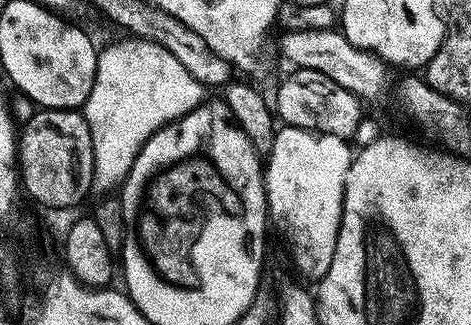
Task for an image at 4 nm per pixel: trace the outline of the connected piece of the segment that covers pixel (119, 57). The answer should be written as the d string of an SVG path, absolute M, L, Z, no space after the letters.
M126 40L124 45L112 45L108 49L102 49L98 55L96 67L96 79L92 91L88 95L84 106L86 122L90 124L92 131L92 147L94 148L94 183L95 190L110 191L113 187L121 186L130 174L132 163L138 152L144 147L147 139L163 125L169 125L172 121L188 115L191 111L203 104L207 86L201 85L184 67L180 67L179 61L164 47L160 47L151 41Z

